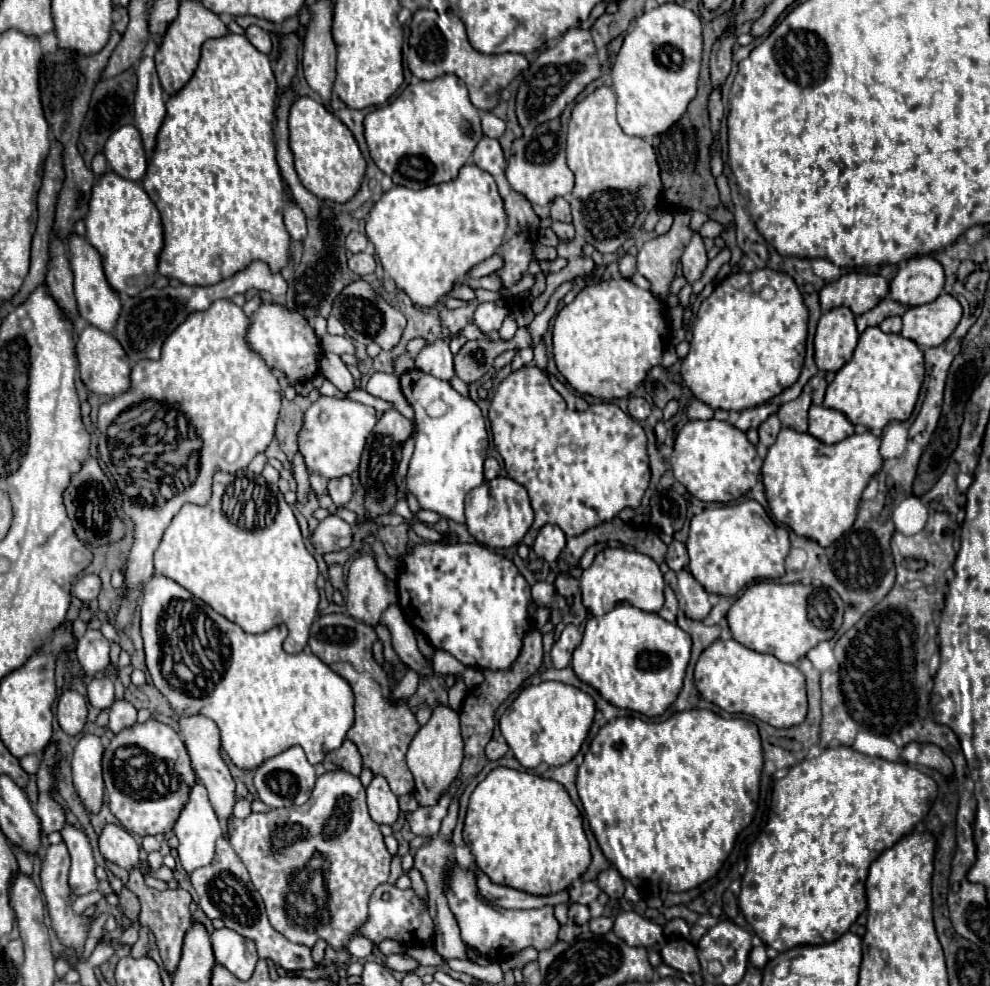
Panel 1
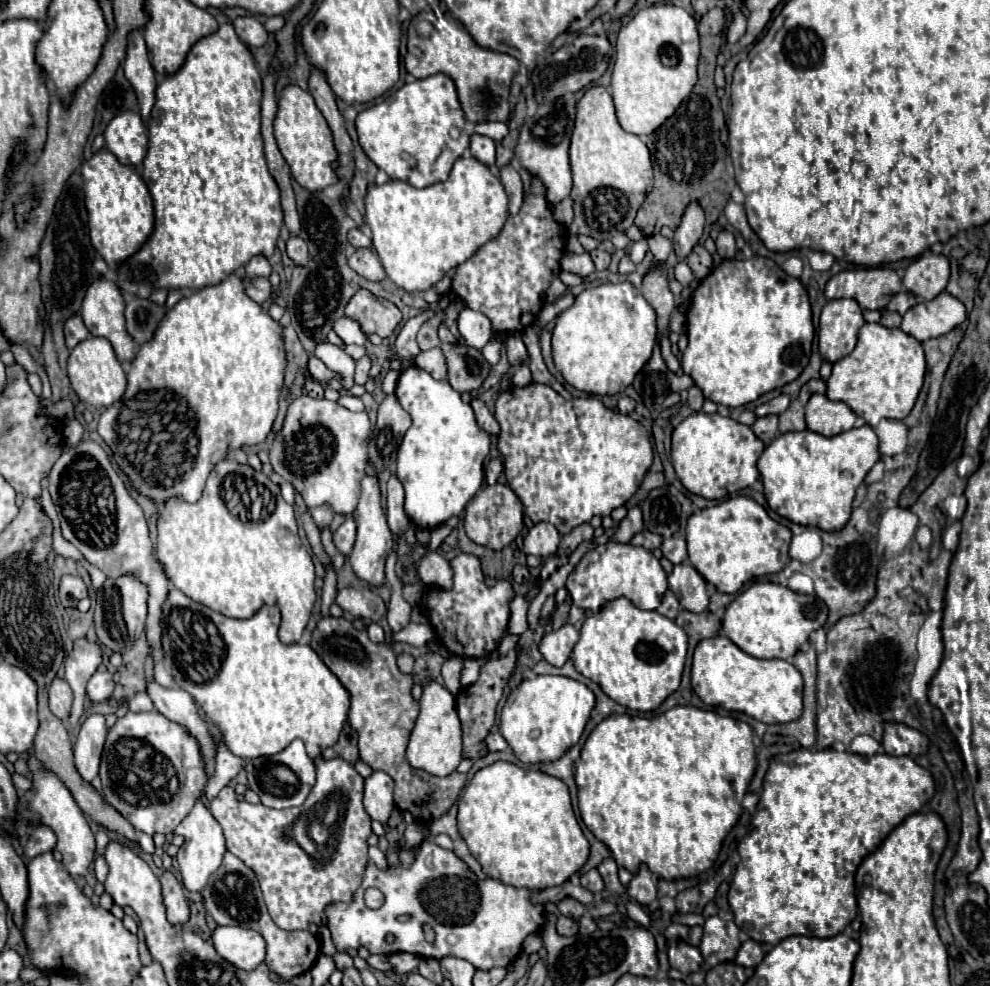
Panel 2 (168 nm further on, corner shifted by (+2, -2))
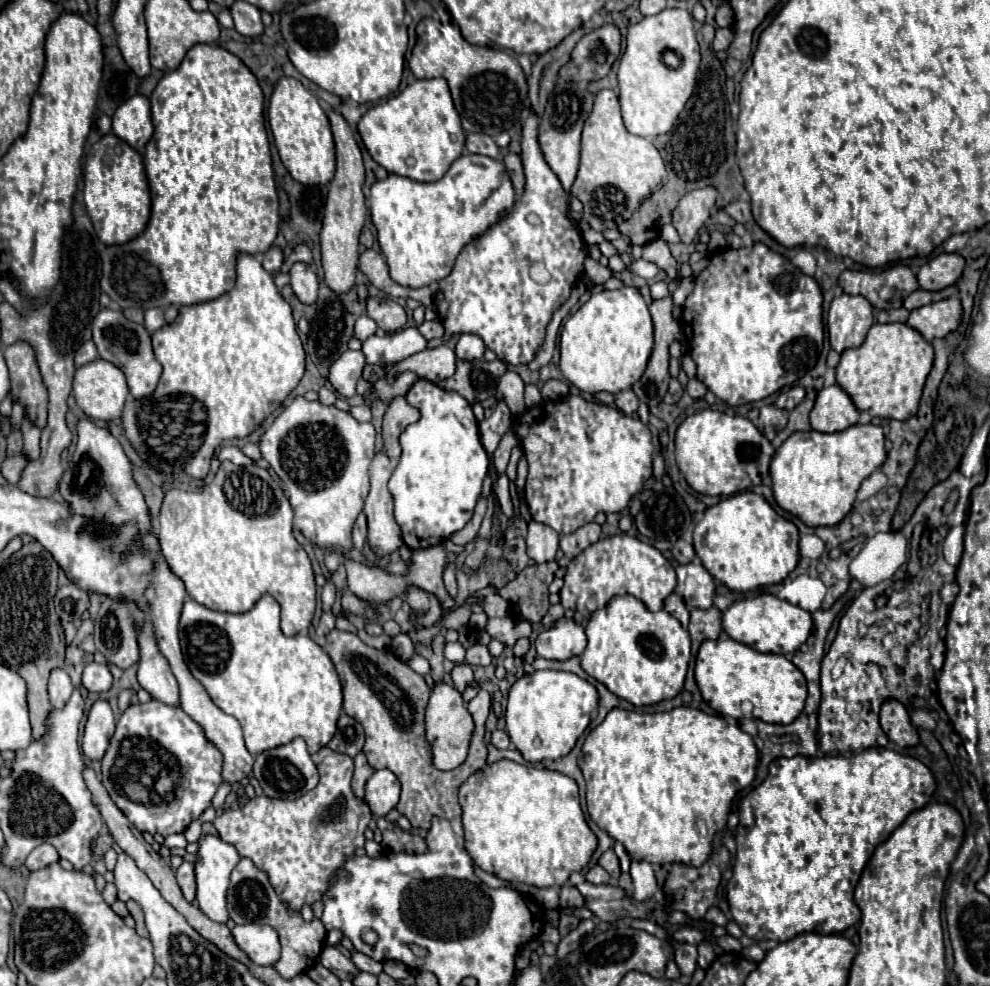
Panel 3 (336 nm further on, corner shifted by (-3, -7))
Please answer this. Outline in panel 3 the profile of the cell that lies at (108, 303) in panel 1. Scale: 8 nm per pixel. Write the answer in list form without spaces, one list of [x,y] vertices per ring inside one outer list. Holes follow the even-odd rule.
[[[104,308],[92,320],[92,340],[94,340],[96,348],[98,348],[100,358],[108,360],[110,364],[114,364],[116,368],[120,368],[124,372],[124,376],[128,380],[130,394],[136,400],[140,400],[144,396],[150,396],[156,390],[158,378],[162,374],[162,366],[154,358],[150,334],[142,324],[130,322],[128,318],[124,318],[124,314],[120,310]]]

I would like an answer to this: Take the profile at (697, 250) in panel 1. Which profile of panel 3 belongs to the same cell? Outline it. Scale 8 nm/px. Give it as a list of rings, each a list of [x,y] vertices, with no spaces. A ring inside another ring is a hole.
[[[700,188],[680,198],[672,212],[672,224],[680,234],[682,242],[692,242],[704,222],[710,218],[710,210],[716,202],[716,188]]]

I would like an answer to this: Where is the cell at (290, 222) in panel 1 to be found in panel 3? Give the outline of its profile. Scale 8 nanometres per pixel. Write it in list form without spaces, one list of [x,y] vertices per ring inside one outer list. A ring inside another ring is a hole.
[[[296,262],[290,270],[290,286],[302,304],[314,304],[318,296],[318,278],[306,264]]]

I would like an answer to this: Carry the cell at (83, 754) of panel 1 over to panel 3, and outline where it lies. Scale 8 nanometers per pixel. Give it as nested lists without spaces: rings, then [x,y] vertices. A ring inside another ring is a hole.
[[[96,700],[88,712],[84,738],[82,738],[82,750],[90,760],[100,760],[104,756],[114,726],[116,718],[110,704],[106,700]]]

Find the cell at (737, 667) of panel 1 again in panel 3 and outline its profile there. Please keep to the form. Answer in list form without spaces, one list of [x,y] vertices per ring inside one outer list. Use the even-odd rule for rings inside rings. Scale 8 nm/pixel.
[[[732,638],[704,640],[696,658],[696,684],[702,698],[722,716],[740,718],[740,704],[752,702],[752,714],[758,720],[790,724],[804,708],[806,680],[804,674],[784,654],[762,654]]]

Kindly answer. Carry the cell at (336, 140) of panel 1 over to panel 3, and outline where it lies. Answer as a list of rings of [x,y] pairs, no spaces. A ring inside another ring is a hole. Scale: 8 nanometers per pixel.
[[[288,76],[278,78],[270,94],[268,124],[272,130],[280,160],[294,180],[308,186],[328,184],[332,180],[336,160],[334,160],[334,138],[330,132],[330,122],[318,98],[310,90],[306,90],[300,80],[288,78]]]

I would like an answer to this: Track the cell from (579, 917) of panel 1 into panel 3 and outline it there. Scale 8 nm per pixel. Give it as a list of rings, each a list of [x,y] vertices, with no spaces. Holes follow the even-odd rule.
[[[564,884],[560,888],[560,906],[568,906],[568,908],[582,908],[584,906],[584,898],[576,886]]]

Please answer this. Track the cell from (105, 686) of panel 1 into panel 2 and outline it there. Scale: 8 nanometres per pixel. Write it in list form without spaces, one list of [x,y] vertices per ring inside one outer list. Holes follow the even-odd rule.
[[[97,671],[87,683],[87,695],[93,703],[103,703],[111,697],[113,687],[115,687],[115,683],[111,679],[111,673],[109,671]]]

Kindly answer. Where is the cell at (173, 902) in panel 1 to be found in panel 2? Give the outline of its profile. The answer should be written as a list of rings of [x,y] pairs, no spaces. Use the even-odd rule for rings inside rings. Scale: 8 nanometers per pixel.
[[[165,871],[161,875],[161,895],[163,895],[167,921],[175,927],[183,927],[189,921],[189,905],[181,883],[173,877],[171,871]]]

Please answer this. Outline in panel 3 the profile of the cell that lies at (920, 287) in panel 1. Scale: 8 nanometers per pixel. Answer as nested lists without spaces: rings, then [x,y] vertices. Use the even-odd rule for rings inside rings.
[[[938,254],[930,258],[918,272],[918,284],[922,290],[944,290],[956,284],[962,276],[964,258],[960,254]]]

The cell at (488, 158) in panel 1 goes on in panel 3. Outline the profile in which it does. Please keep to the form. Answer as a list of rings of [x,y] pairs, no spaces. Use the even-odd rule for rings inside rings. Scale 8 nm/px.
[[[468,134],[466,136],[466,150],[472,154],[484,154],[490,158],[498,158],[498,146],[490,136]]]

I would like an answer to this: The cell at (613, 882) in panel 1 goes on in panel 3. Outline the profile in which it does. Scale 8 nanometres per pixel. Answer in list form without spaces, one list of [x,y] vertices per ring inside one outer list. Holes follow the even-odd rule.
[[[612,848],[606,850],[606,852],[600,856],[598,864],[610,874],[610,882],[616,886],[616,884],[618,884],[618,878],[620,878],[620,864],[618,864],[618,858],[616,858],[614,850],[612,850]]]

